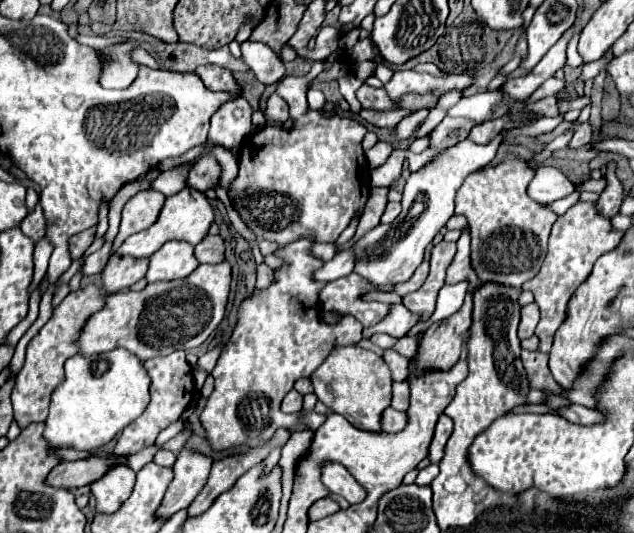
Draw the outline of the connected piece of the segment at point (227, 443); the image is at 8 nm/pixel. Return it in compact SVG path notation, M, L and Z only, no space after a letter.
M299 239L299 241L289 243L284 248L277 250L275 255L282 258L285 265L279 271L275 271L275 283L271 287L247 297L239 309L237 327L235 327L231 339L227 341L227 345L223 347L215 369L211 371L211 375L215 379L215 389L213 389L211 397L207 399L207 405L199 417L213 453L233 449L233 447L243 447L243 449L263 447L267 441L273 439L275 431L281 427L293 427L304 420L308 427L317 429L328 417L328 413L321 415L314 411L304 414L299 411L295 415L285 415L279 409L283 397L293 389L293 383L301 377L309 377L315 371L315 367L319 367L323 357L327 357L327 353L331 349L335 349L339 345L351 345L351 343L361 341L363 325L355 319L351 319L351 321L343 319L337 325L321 323L317 293L325 283L311 281L311 271L319 269L319 265L323 265L323 261L310 255L312 246L313 241Z

